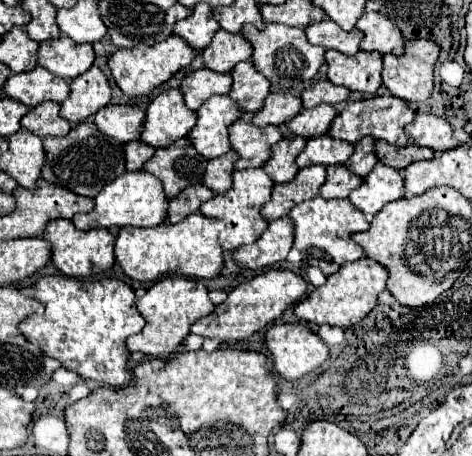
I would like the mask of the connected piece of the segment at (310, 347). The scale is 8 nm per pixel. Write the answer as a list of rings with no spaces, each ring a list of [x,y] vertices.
[[[300,323],[272,325],[266,333],[266,345],[274,357],[276,371],[292,381],[318,369],[330,357],[326,343]]]

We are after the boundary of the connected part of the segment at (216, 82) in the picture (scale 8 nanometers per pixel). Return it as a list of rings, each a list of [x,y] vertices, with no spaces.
[[[198,69],[186,75],[180,87],[180,91],[184,93],[186,105],[194,111],[198,111],[208,97],[226,95],[230,89],[232,89],[232,77],[210,69]]]

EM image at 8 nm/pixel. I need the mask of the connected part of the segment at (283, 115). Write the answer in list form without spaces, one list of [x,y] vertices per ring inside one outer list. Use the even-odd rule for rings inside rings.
[[[270,93],[266,97],[264,107],[252,117],[252,123],[256,127],[266,127],[266,125],[284,125],[292,117],[296,117],[302,109],[300,97],[294,97],[290,93]]]

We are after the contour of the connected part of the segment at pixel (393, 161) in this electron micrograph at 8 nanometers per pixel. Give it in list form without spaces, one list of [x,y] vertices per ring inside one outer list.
[[[376,141],[376,155],[380,163],[394,167],[394,169],[406,169],[414,161],[422,159],[432,159],[434,151],[428,147],[418,147],[418,145],[406,145],[406,147],[396,147],[386,141]]]

